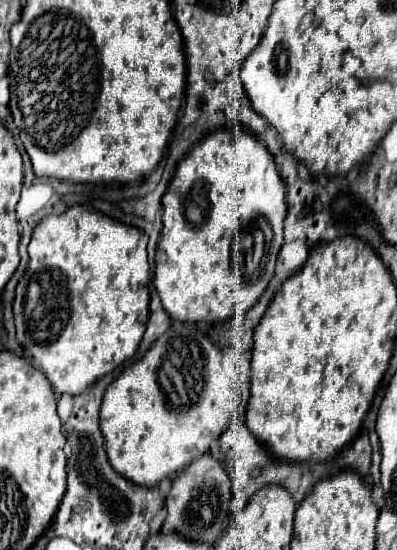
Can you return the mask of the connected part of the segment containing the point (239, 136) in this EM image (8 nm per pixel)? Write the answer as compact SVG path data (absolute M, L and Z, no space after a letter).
M225 128L215 130L211 134L207 134L207 138L203 138L201 142L197 142L193 146L193 150L177 164L175 176L163 196L163 230L161 230L161 240L157 246L157 256L155 256L155 290L163 302L163 308L169 312L171 318L175 320L187 320L187 322L219 322L219 320L227 320L231 316L239 316L245 314L255 302L257 298L265 292L265 286L269 284L271 276L273 276L273 268L275 268L275 260L283 242L283 222L287 216L287 204L285 204L285 184L279 176L275 158L269 154L265 142L257 136L253 136L247 131L233 132L233 129L225 130Z

